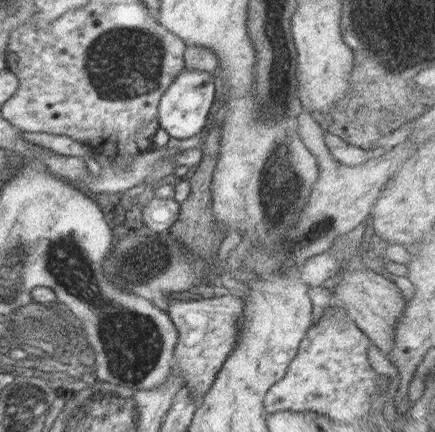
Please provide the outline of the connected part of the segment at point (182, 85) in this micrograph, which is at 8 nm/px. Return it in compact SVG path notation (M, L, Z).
M184 68L160 99L160 105L158 106L160 128L163 128L170 137L180 140L200 134L206 124L210 108L215 101L216 83L217 77L212 72Z

